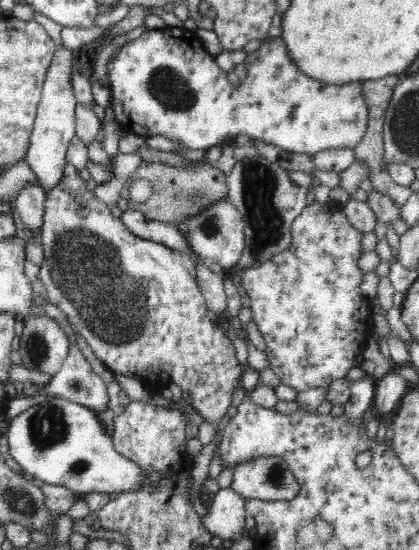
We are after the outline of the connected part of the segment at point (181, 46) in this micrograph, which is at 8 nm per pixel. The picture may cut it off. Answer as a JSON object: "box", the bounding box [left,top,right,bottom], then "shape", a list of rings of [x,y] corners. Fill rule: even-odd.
{"box":[107,27,368,158],"shape":[[[163,27],[157,31],[147,30],[141,34],[137,39],[134,39],[127,44],[124,44],[119,53],[112,55],[107,65],[107,73],[109,74],[109,88],[112,94],[111,107],[115,113],[115,119],[121,123],[121,127],[128,133],[136,133],[142,135],[145,139],[153,135],[163,135],[172,141],[181,143],[183,147],[190,149],[209,149],[212,146],[220,145],[221,143],[233,143],[233,139],[237,135],[244,134],[254,139],[256,142],[264,142],[276,147],[281,147],[288,152],[305,153],[311,155],[313,158],[319,152],[325,149],[334,148],[350,148],[354,149],[364,139],[368,123],[368,106],[364,99],[361,82],[354,81],[354,83],[342,83],[342,85],[328,85],[321,81],[316,81],[307,75],[304,75],[293,62],[291,55],[281,36],[260,44],[256,51],[247,53],[243,61],[246,68],[246,77],[241,80],[239,86],[233,87],[226,79],[226,72],[216,64],[215,57],[204,48],[202,42],[196,36],[195,31],[186,30],[184,27],[179,29],[176,27]]]}

